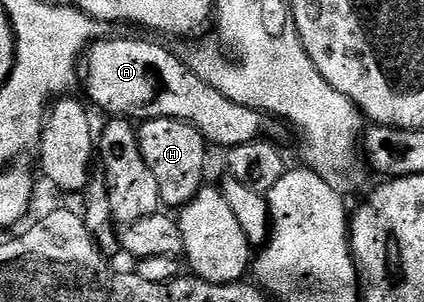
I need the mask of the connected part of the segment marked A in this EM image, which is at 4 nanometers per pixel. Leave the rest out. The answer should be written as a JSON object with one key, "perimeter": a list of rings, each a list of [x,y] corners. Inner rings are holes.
{"perimeter":[[[101,37],[99,40],[93,41],[92,45],[88,47],[86,53],[82,58],[82,90],[88,93],[87,101],[91,103],[93,107],[97,106],[100,110],[105,110],[106,113],[112,114],[108,116],[119,116],[124,120],[147,120],[149,118],[173,118],[174,120],[182,120],[188,122],[194,128],[198,128],[198,132],[202,132],[204,141],[211,144],[213,147],[216,146],[232,146],[228,148],[239,148],[247,146],[248,143],[257,141],[261,137],[260,130],[265,130],[267,137],[272,140],[276,140],[276,137],[280,134],[281,123],[276,120],[269,120],[261,111],[250,108],[249,106],[243,106],[238,104],[234,100],[230,100],[226,96],[222,96],[222,92],[218,92],[218,88],[214,88],[210,84],[206,84],[206,80],[202,80],[202,76],[198,76],[188,66],[187,61],[183,57],[180,58],[176,54],[171,54],[164,46],[159,46],[156,42],[147,42],[144,38],[104,38]]]}

